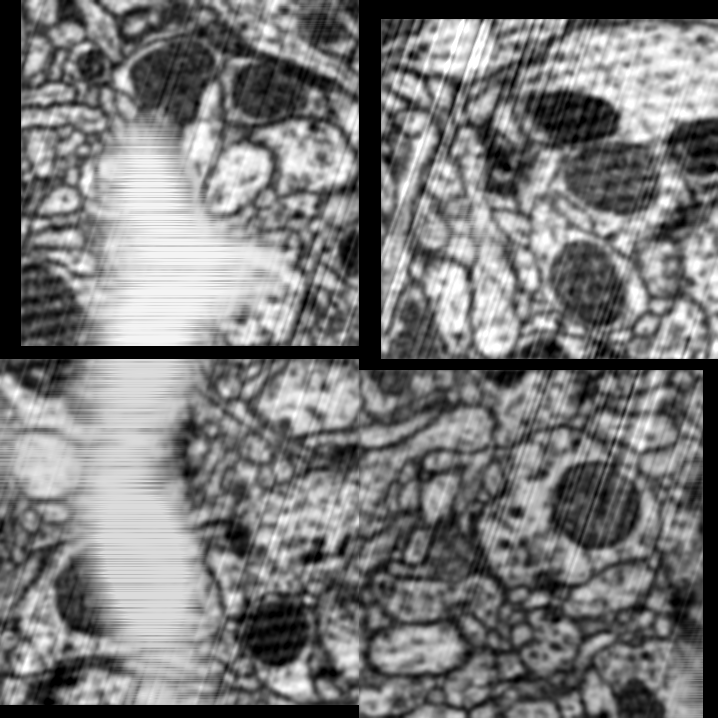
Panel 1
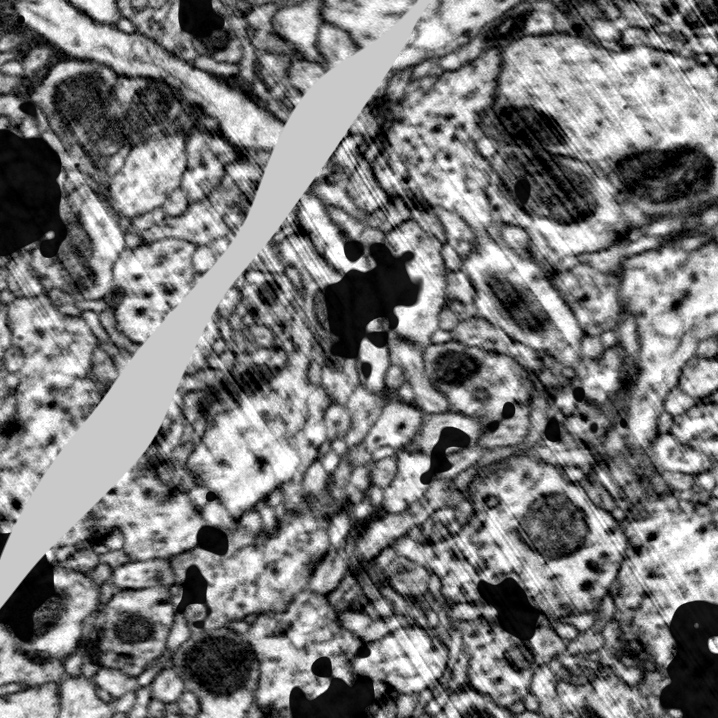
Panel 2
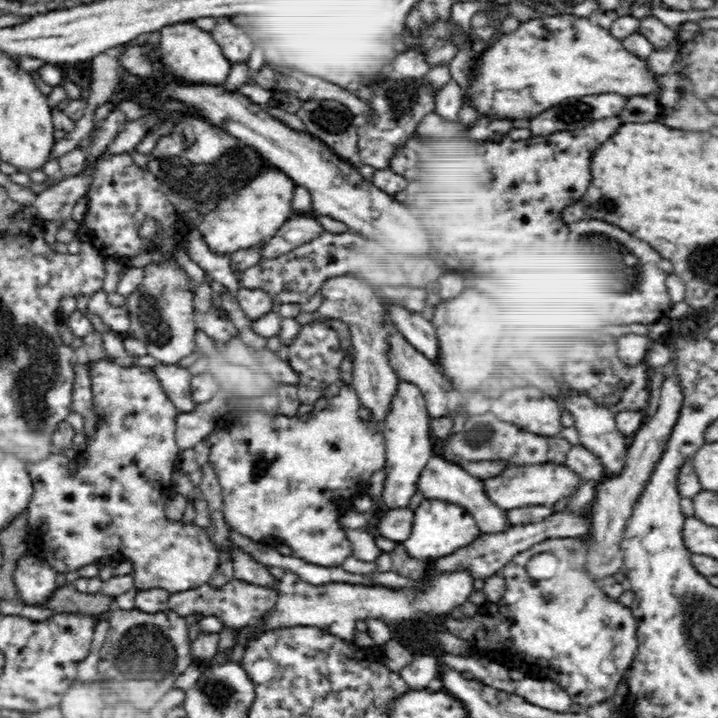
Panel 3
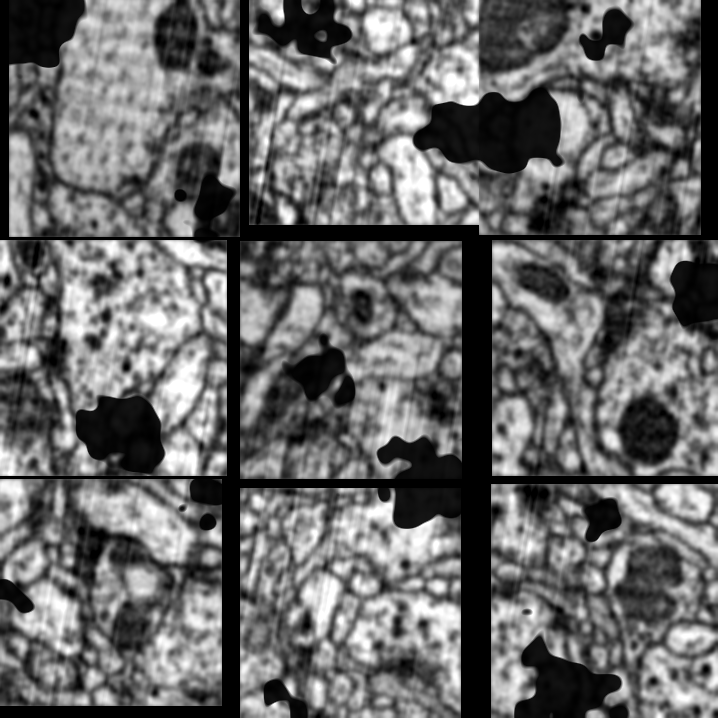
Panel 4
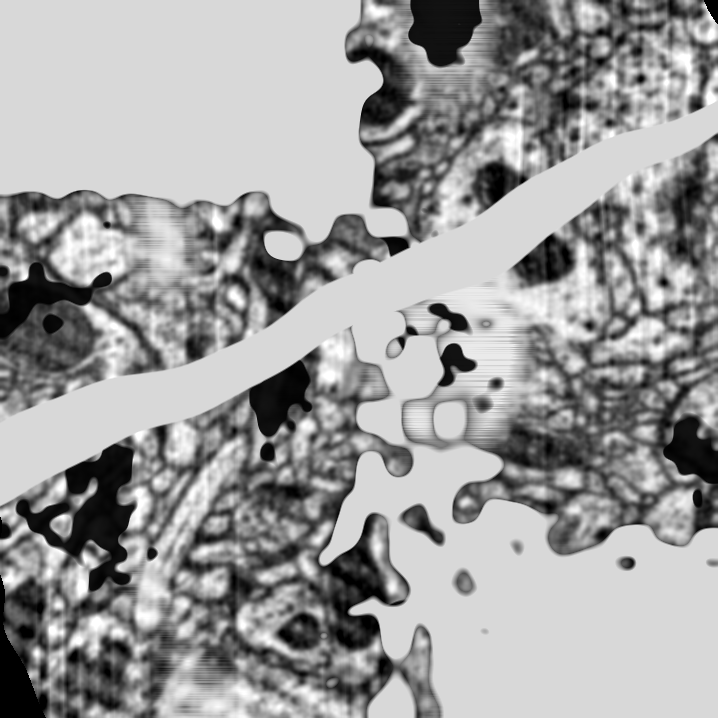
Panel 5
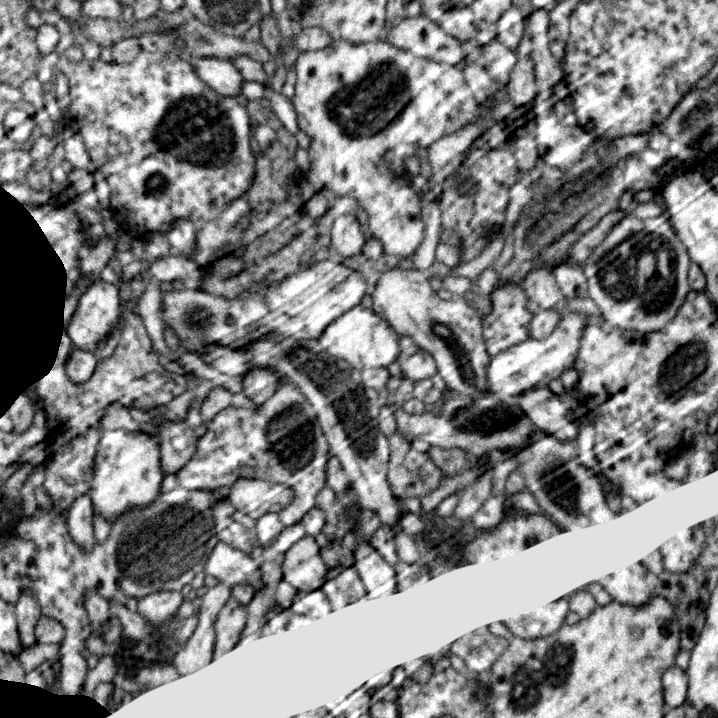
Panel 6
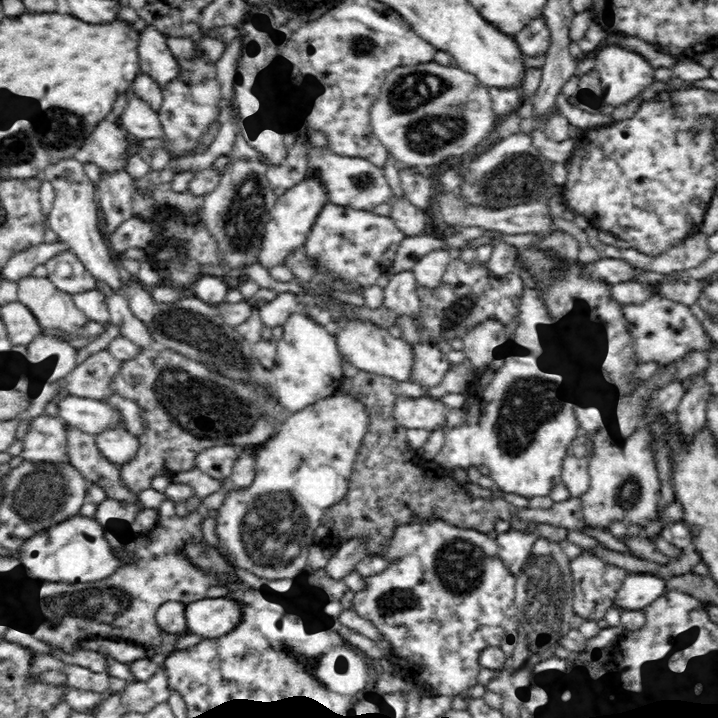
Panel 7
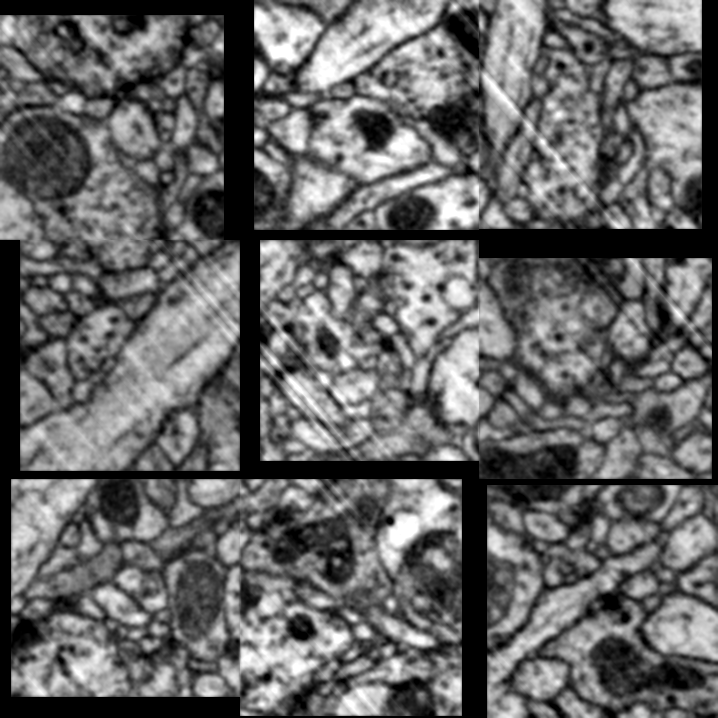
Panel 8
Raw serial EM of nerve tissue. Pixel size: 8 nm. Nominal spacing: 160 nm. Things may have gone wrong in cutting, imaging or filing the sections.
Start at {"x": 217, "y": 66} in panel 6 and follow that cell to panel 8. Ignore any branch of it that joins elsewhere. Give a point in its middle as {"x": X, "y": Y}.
{"x": 236, "y": 545}

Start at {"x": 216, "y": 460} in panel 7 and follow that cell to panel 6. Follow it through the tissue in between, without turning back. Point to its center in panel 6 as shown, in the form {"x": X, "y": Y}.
{"x": 258, "y": 384}

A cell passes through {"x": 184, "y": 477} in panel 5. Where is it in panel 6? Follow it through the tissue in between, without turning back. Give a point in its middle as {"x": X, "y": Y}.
{"x": 335, "y": 542}

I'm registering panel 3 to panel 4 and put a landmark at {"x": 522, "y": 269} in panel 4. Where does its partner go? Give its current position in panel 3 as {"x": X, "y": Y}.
{"x": 469, "y": 579}

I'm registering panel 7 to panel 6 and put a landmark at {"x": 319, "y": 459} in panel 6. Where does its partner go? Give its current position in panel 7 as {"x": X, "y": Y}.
{"x": 168, "y": 363}

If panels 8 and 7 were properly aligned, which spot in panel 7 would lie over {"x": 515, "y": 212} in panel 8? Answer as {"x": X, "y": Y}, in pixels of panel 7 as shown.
{"x": 231, "y": 174}

